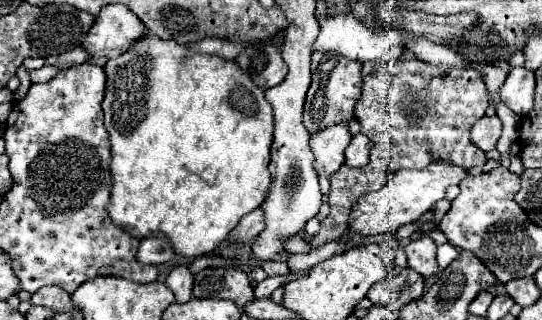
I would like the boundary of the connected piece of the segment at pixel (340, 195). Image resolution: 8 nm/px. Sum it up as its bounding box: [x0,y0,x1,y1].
[310,60,488,248]

